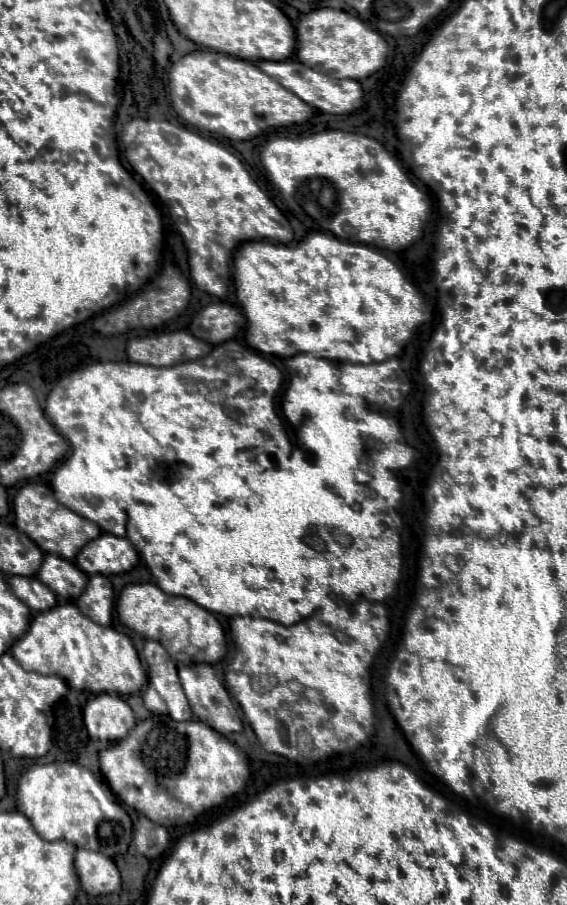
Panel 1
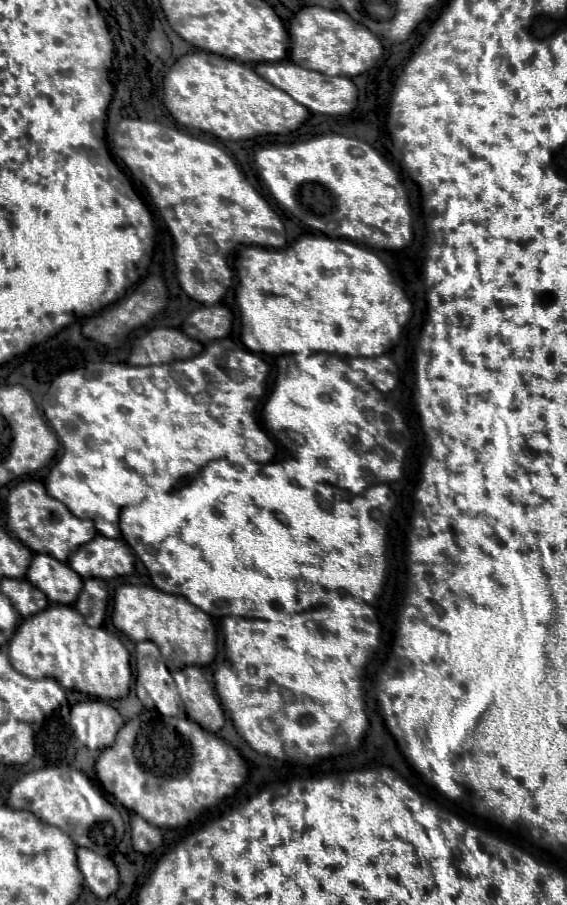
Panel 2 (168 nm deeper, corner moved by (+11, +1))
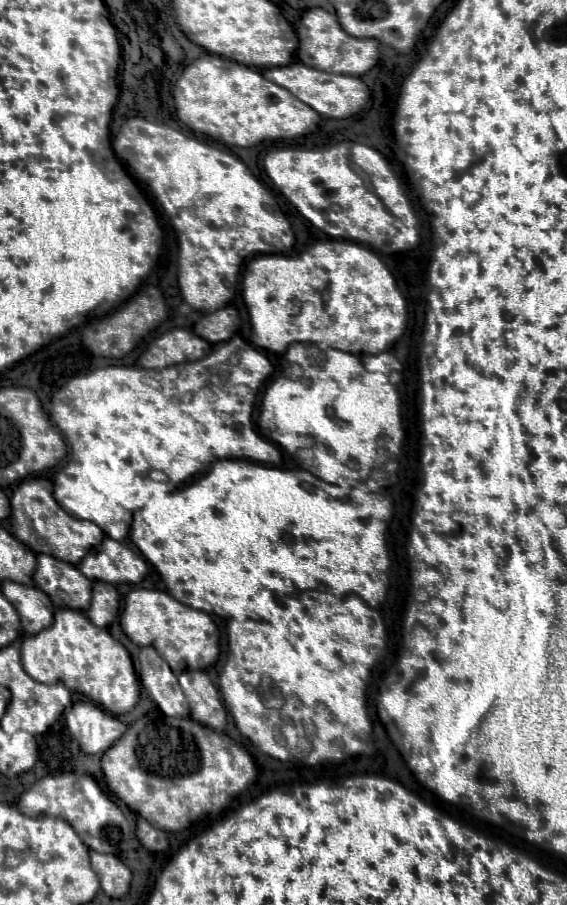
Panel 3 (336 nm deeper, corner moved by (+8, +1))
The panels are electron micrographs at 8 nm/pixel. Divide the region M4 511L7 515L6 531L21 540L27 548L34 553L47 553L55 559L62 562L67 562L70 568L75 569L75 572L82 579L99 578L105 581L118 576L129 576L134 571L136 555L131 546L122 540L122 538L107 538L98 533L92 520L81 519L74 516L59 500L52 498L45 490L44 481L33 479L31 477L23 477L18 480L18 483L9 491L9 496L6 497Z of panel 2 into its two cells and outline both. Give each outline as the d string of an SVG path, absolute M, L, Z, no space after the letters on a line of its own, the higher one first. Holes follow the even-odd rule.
M23 477L6 498L6 531L21 540L34 553L47 553L57 560L67 562L82 544L87 544L97 536L98 531L93 521L74 516L59 500L48 494L44 481Z
M97 533L95 539L82 544L67 563L82 579L107 581L132 574L136 558L134 550L122 538L107 538Z

